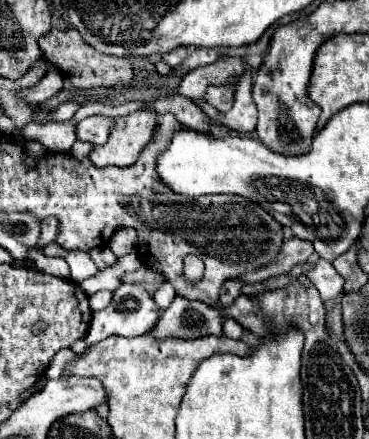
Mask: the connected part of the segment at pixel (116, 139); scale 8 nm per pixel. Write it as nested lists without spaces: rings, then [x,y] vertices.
[[[142,107],[126,117],[118,117],[118,125],[112,127],[108,141],[92,149],[90,161],[96,167],[130,167],[136,163],[144,145],[152,139],[156,117],[156,111],[148,107]]]

